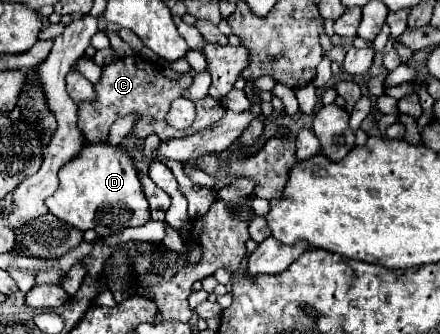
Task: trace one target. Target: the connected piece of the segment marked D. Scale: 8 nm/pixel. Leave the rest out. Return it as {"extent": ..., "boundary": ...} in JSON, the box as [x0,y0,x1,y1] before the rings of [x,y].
{"extent":[46,141,150,237],"boundary":[[[86,141],[82,153],[60,167],[58,189],[46,199],[46,205],[52,215],[68,225],[80,231],[94,229],[100,237],[120,233],[128,227],[140,227],[150,221],[148,201],[144,197],[134,159],[130,159],[122,145],[110,143]]]}

